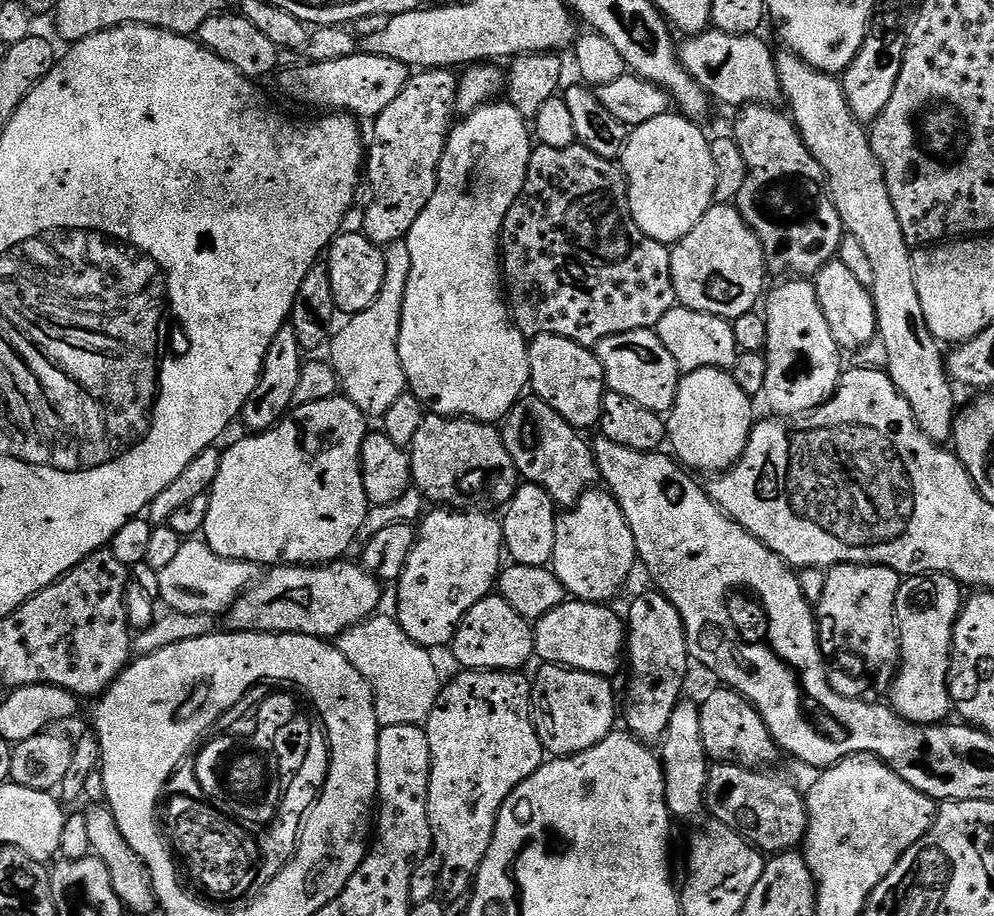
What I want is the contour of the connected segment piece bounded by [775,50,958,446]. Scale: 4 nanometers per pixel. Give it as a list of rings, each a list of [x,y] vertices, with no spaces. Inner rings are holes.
[[[787,50],[777,51],[775,57],[776,69],[780,75],[780,90],[786,104],[788,100],[789,106],[792,107],[790,116],[799,136],[824,171],[828,193],[834,206],[837,207],[838,214],[841,215],[845,233],[862,242],[862,250],[874,270],[874,282],[870,291],[876,307],[878,340],[879,343],[884,343],[884,360],[888,363],[886,365],[888,377],[910,402],[912,416],[920,429],[934,443],[947,445],[951,441],[952,425],[955,424],[958,415],[956,396],[952,393],[954,384],[948,374],[945,353],[926,326],[926,318],[922,314],[922,302],[918,302],[918,286],[914,286],[913,249],[902,234],[902,222],[898,222],[898,214],[894,214],[894,202],[890,202],[890,190],[886,186],[882,166],[872,149],[869,133],[865,125],[856,121],[854,114],[850,114],[844,85],[835,75],[811,68],[801,56]]]

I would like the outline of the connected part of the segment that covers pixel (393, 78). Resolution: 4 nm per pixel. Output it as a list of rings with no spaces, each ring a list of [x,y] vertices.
[[[362,50],[357,51],[354,56],[338,58],[337,60],[318,60],[315,62],[304,62],[301,68],[288,68],[284,73],[281,71],[280,88],[296,104],[305,104],[308,108],[324,108],[320,110],[331,110],[336,114],[351,114],[357,118],[375,118],[402,94],[402,90],[408,84],[410,69],[407,64],[398,62],[394,58],[385,56],[371,56]]]

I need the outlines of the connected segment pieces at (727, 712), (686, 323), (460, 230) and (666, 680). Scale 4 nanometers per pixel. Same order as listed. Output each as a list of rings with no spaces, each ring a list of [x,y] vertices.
[[[720,686],[717,689],[717,692],[710,693],[700,704],[702,742],[709,757],[721,764],[741,764],[743,768],[763,769],[771,765],[768,763],[778,756],[778,749],[758,710],[731,688]]]
[[[677,306],[666,310],[654,329],[656,337],[670,350],[674,362],[678,362],[681,373],[697,372],[703,368],[730,370],[734,366],[738,349],[731,323],[721,316],[711,316],[698,310]]]
[[[489,102],[483,104],[478,110],[467,113],[461,119],[464,121],[461,124],[459,121],[448,133],[448,145],[442,154],[434,198],[430,198],[426,210],[422,210],[422,214],[418,214],[418,222],[414,222],[406,241],[410,250],[410,278],[406,282],[406,294],[404,295],[402,314],[400,315],[400,337],[398,338],[398,354],[402,362],[407,391],[409,393],[413,392],[428,407],[427,411],[431,415],[477,420],[480,424],[490,425],[503,421],[508,413],[512,411],[512,408],[520,403],[532,378],[530,358],[528,357],[529,341],[520,333],[519,327],[514,323],[511,311],[506,303],[506,292],[502,287],[500,232],[504,228],[504,219],[510,210],[510,206],[514,206],[514,202],[526,182],[534,140],[530,135],[529,121],[525,120],[522,114],[518,114],[518,110],[514,110],[512,104],[507,102],[498,103]]]
[[[649,590],[644,592],[632,605],[628,608],[628,616],[626,612],[626,668],[629,668],[632,673],[628,676],[628,693],[622,696],[622,724],[627,731],[631,732],[633,736],[638,740],[645,742],[653,742],[652,740],[659,741],[664,735],[666,726],[670,726],[670,714],[674,714],[674,706],[679,704],[682,697],[685,695],[684,692],[684,679],[688,676],[688,664],[690,665],[690,657],[688,654],[688,639],[684,633],[684,623],[682,618],[678,614],[678,610],[674,610],[674,606],[663,594],[655,590]]]

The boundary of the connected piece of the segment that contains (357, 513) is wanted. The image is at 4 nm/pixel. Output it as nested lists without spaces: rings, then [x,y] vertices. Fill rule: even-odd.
[[[337,394],[328,400],[320,402],[311,402],[301,408],[292,408],[288,415],[275,424],[267,432],[257,432],[255,434],[245,435],[245,440],[237,442],[233,448],[224,448],[220,457],[218,466],[218,478],[214,478],[212,491],[208,493],[207,498],[210,502],[210,510],[206,510],[206,522],[202,539],[205,544],[227,560],[245,560],[257,566],[319,566],[321,564],[331,564],[339,561],[340,556],[356,540],[356,535],[360,532],[360,527],[364,524],[364,519],[370,513],[370,505],[366,498],[366,490],[362,482],[362,470],[360,469],[360,451],[362,442],[367,438],[370,431],[369,417],[365,416],[354,402],[350,402],[348,397],[343,394]]]

